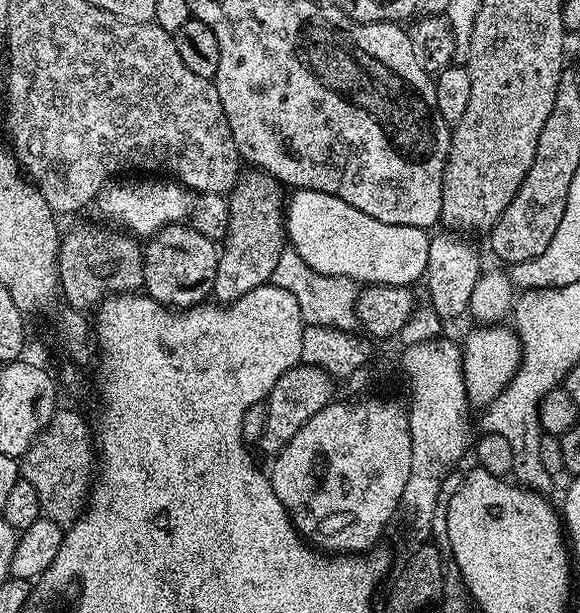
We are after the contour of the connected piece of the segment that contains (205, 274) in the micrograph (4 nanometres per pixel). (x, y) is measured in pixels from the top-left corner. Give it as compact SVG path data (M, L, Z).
M182 221L161 228L146 243L142 248L143 287L146 294L172 309L197 307L212 298L220 252L216 240L201 237L197 229Z

